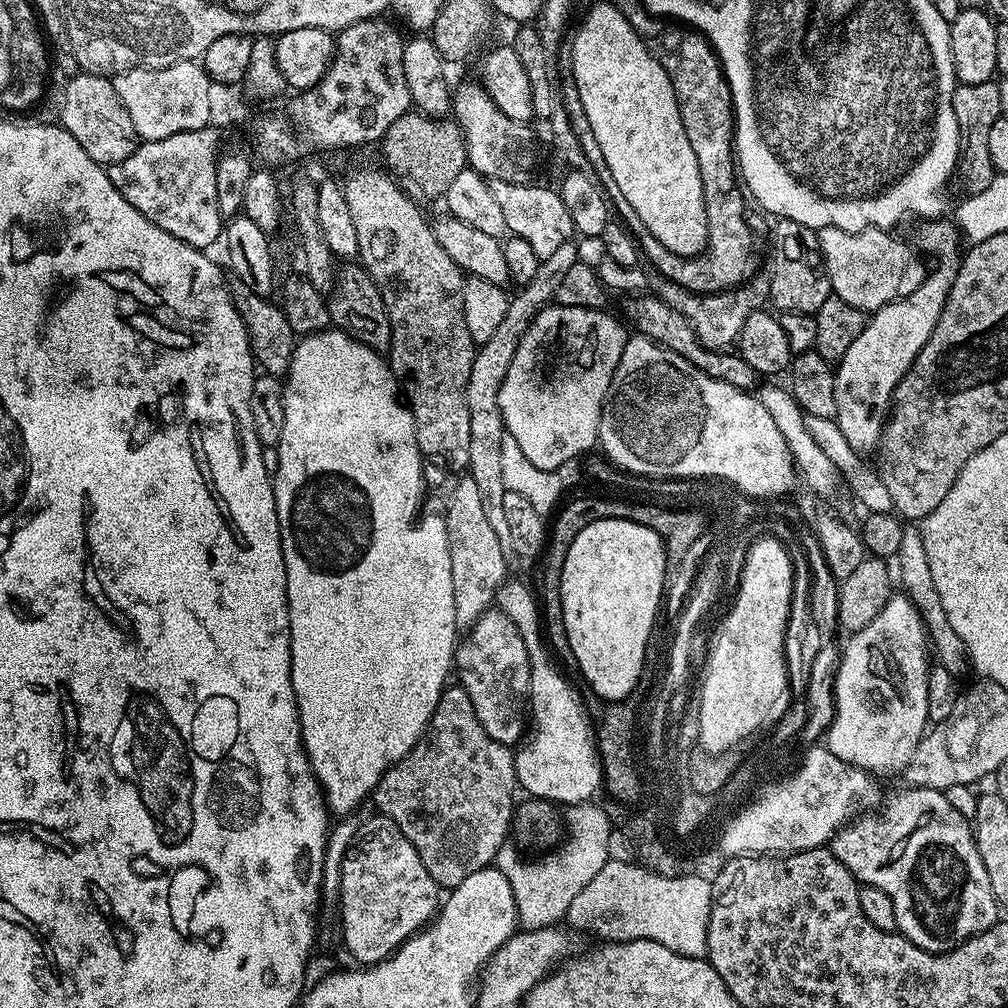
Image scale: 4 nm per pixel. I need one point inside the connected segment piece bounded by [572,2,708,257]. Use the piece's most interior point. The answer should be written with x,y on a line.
625,94

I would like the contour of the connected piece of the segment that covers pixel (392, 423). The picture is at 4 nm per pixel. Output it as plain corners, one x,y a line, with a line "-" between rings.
339,330
305,335
296,345
283,386
286,418
282,418
282,438
275,447
278,452
278,470
272,476
272,489
278,510
282,554
286,562
292,685
304,751
308,754
312,772
320,789
324,791
324,802
329,813
333,817
343,818
355,812
375,793
386,770
390,770
399,760
406,758
406,754
410,754
412,747
420,740
420,735
428,728
430,718
440,701
440,694
449,683
448,672
450,676
458,643
454,582
450,578
450,546
444,523
431,524
424,520
421,524
416,524
420,503
426,497
426,464
420,454
412,409
402,399
401,385
393,374
389,361
381,353
367,348
362,342

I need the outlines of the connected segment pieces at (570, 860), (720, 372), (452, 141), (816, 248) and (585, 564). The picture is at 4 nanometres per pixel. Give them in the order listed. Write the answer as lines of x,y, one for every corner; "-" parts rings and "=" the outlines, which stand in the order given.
585,802
567,809
566,843
559,850
545,855
545,860
532,860
529,864
523,864
516,857
517,849
512,846
501,848
496,855
495,867
506,874
510,890
514,890
517,923
523,931
551,928
565,919
570,902
574,902
582,886
586,886
586,882
590,882
590,878
594,878
594,874
598,874
598,870
602,870
602,866
610,859
608,847
612,844
612,824
607,814
594,805
=
632,294
626,300
628,301
624,304
624,312
628,315
629,321
627,320
627,323
629,325
632,323
639,335
653,340
655,344
662,344
674,354
686,358
691,364
698,366
698,370
702,370
702,374
710,374
710,378
718,378
718,382
726,382
730,386
745,390
757,387
758,374
750,366
750,362
746,362
732,350
719,352
713,348
704,347
700,343
698,334
694,334
690,322
686,322
686,318
682,318
682,314
678,314
678,310
666,306
666,302
662,302
659,296
655,294
=
415,110
402,114
402,118
386,130
378,148
384,151
387,171
401,181
409,180
424,196
443,197
444,192
450,190
454,177
469,167
468,147
455,119
424,116
=
777,219
775,224
776,229
772,232
772,248
770,248
770,255
773,257
773,274
768,300
770,304
773,304
771,307
773,309
780,308
781,313
815,314
822,306
822,302
826,302
826,298
833,295
832,283
828,277
828,271
824,269
824,256
820,252
820,243
816,237
817,229
807,228
802,226
802,222
794,222
793,220
=
605,518
594,520
570,542
570,550
564,559
564,569
560,571
560,601
562,602
562,614
564,615
564,629
566,638
570,642
570,650
580,667
579,675
584,676
586,683
592,687
591,691
602,699
615,702
626,699
637,691
636,683
640,680
640,671
644,668
644,651
648,648
648,639
652,636
652,627
656,624
656,612
661,611
661,604
656,600
660,596
660,571
668,570
668,554
664,540
650,526
642,526
634,518

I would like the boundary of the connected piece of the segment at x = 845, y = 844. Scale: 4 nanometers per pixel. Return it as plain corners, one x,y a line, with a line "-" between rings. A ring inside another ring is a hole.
908,786
903,789
905,792
896,792
888,801
883,801
884,809
877,816
864,816
860,814
851,822
844,825
830,841
832,853
838,858
838,862
842,862
842,866
846,866
850,870
850,874
861,885
869,884
870,886
878,886
878,890
890,894
890,902
894,902
894,914
896,915
896,927
902,926
902,916
904,920
910,924
912,920
912,928
916,932
908,932
912,934
908,940
914,942
914,946
918,946
927,952
948,952
952,948
964,944
972,936
977,936
991,928
998,920
998,905
996,898
992,894
990,886
990,874
986,874
986,866
982,866
982,854
978,854
978,846
976,845
976,837
972,835
972,825
966,818
962,818
962,814
958,814
958,810
954,810
954,806
950,806
950,802
944,796
943,791
939,788
918,788

